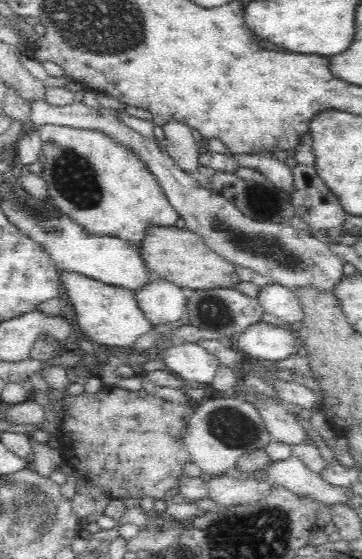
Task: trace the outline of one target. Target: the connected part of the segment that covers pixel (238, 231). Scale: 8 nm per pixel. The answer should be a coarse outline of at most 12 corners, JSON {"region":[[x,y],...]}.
{"region":[[27,101],[32,124],[94,128],[143,160],[186,228],[293,289],[343,262],[289,223],[259,222],[177,167],[158,141],[82,102]]}

